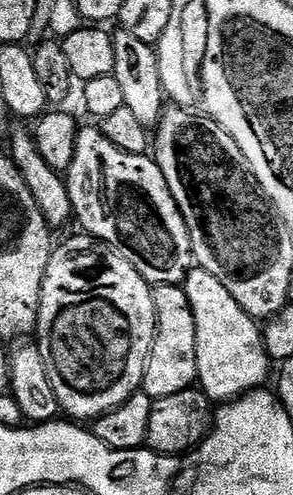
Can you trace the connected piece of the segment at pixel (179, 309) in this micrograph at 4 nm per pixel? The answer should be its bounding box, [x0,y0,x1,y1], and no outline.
[141,284,197,399]

